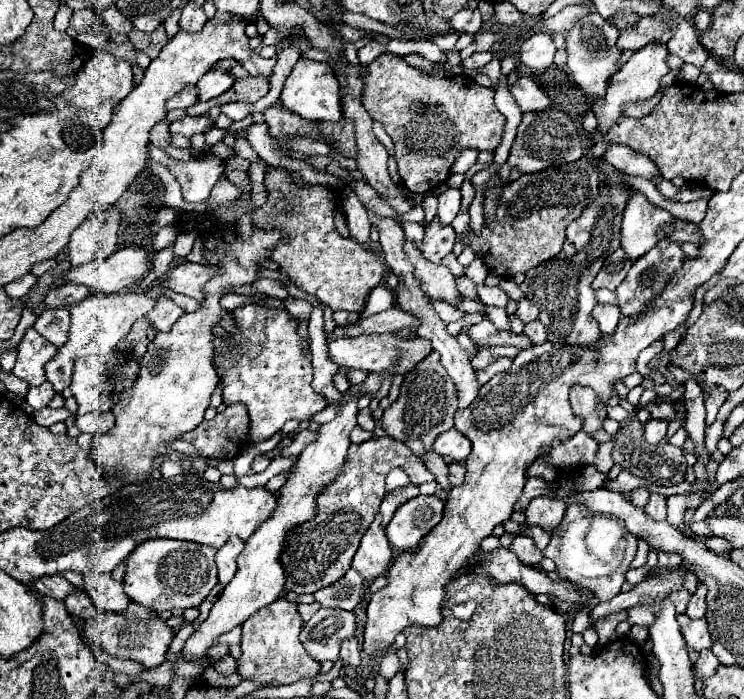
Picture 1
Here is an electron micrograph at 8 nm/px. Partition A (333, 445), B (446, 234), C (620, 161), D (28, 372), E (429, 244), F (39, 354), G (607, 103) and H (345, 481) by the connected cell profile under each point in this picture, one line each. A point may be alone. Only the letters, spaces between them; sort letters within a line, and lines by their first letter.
A
B E
C
D F
G
H

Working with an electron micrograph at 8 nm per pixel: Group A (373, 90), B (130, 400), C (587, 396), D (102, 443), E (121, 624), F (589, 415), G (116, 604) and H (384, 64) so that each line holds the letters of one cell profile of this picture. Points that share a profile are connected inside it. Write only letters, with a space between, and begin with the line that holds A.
A H
B D
C F
E
G

